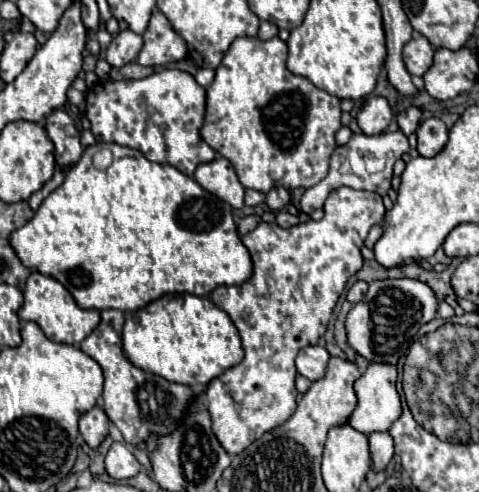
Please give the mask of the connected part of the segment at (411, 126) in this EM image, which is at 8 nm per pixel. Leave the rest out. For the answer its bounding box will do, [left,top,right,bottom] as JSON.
[397,106,421,136]

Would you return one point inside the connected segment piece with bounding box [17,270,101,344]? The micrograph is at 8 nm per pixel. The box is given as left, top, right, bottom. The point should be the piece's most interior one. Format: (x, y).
(45, 301)

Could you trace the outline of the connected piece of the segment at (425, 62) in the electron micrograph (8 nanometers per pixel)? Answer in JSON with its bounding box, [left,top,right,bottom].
[403,38,435,76]

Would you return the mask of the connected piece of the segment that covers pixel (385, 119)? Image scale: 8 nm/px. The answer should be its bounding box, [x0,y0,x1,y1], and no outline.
[357,96,393,134]

